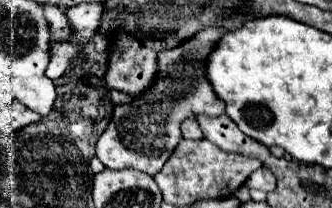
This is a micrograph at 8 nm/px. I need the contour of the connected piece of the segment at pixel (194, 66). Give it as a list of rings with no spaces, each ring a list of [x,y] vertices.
[[[209,27],[175,49],[159,53],[159,75],[155,85],[131,105],[115,107],[113,119],[97,143],[97,159],[107,169],[137,169],[147,175],[161,171],[177,143],[181,141],[179,125],[195,115],[223,115],[225,107],[205,79],[205,61],[211,47],[225,29]]]

